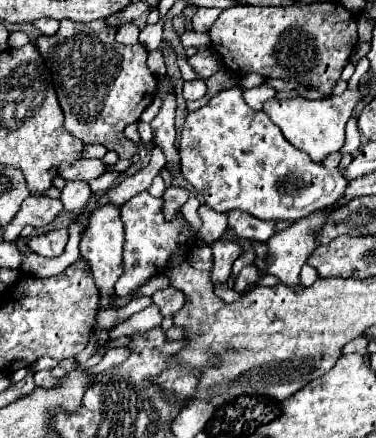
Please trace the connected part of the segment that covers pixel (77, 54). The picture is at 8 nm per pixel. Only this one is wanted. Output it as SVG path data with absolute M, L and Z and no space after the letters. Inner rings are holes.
M63 20L55 36L37 38L37 48L39 48L39 54L45 58L47 68L53 74L53 86L65 114L65 128L85 144L103 144L107 150L117 152L119 158L133 158L137 152L137 146L125 136L125 128L137 122L141 112L157 96L157 78L147 68L145 46L141 44L123 46L115 42L115 28L105 26L105 22L101 20L87 22L87 24Z

